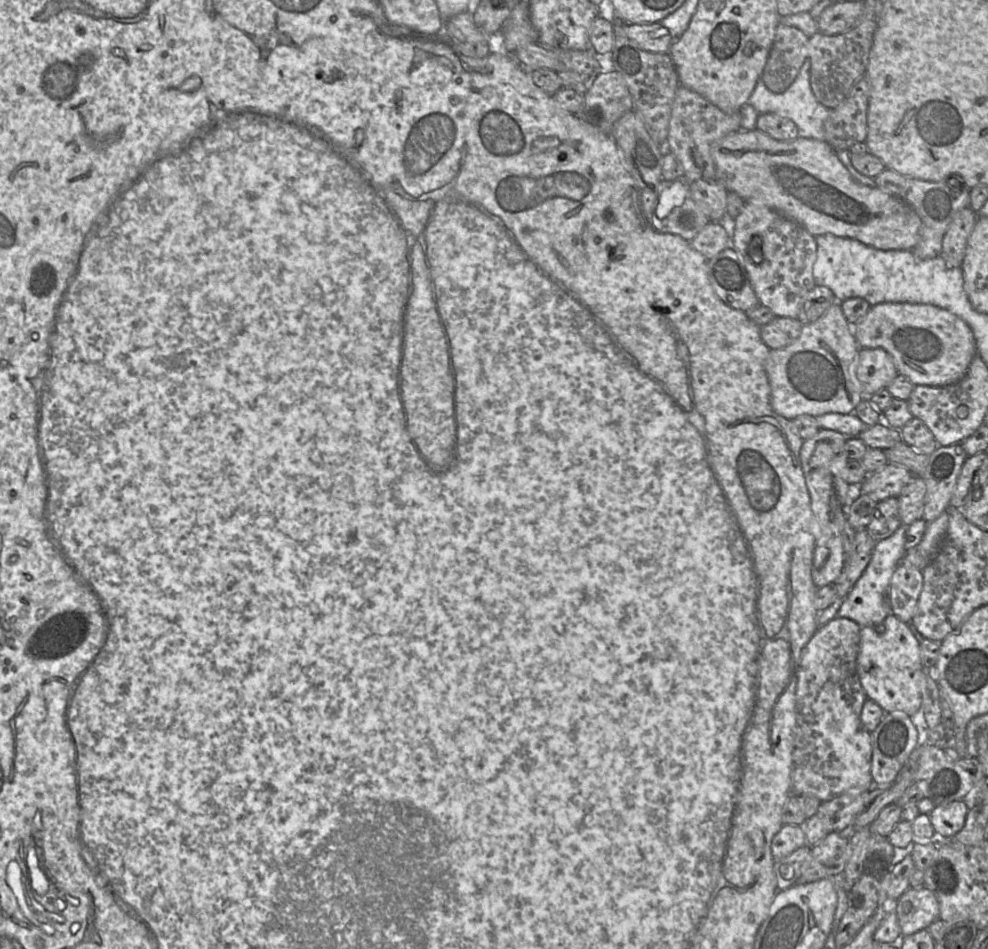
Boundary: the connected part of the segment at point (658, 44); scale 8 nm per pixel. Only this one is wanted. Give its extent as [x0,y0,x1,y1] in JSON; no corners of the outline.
[624,23,675,53]

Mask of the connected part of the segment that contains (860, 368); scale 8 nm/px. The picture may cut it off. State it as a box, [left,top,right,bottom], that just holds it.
[856,348,899,397]

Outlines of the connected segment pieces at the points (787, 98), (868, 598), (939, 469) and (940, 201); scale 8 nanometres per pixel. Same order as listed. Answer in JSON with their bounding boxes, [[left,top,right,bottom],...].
[[748,59,830,141],[836,525,908,628],[919,443,968,522],[875,168,970,259]]

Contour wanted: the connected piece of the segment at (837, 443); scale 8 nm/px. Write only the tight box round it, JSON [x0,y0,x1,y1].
[800,429,860,588]

